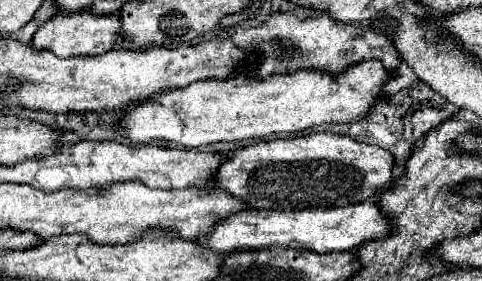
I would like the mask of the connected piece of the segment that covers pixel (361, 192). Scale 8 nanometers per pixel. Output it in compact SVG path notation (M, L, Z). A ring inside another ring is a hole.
M334 135L334 141L262 141L232 153L218 169L216 187L248 201L254 209L330 209L360 203L384 193L394 183L394 157L380 147Z

